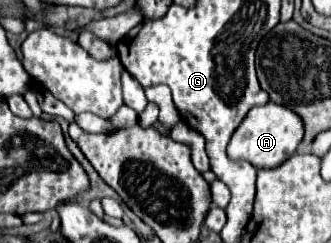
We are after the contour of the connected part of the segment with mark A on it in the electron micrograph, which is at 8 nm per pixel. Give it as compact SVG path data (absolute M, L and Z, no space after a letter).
M268 101L266 105L252 107L252 111L248 111L246 119L232 135L232 141L228 145L228 155L232 159L246 159L254 167L270 169L284 163L286 157L290 157L298 149L302 137L304 137L304 123L300 115L296 115L294 111L288 111L288 107L284 105L276 105Z

